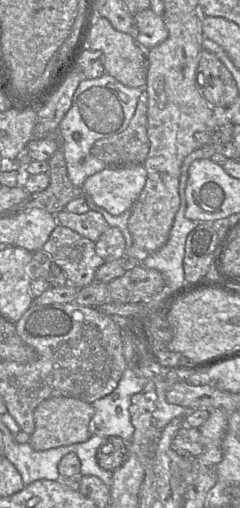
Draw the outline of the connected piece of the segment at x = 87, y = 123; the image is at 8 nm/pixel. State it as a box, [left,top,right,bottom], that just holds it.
[58,73,143,188]

